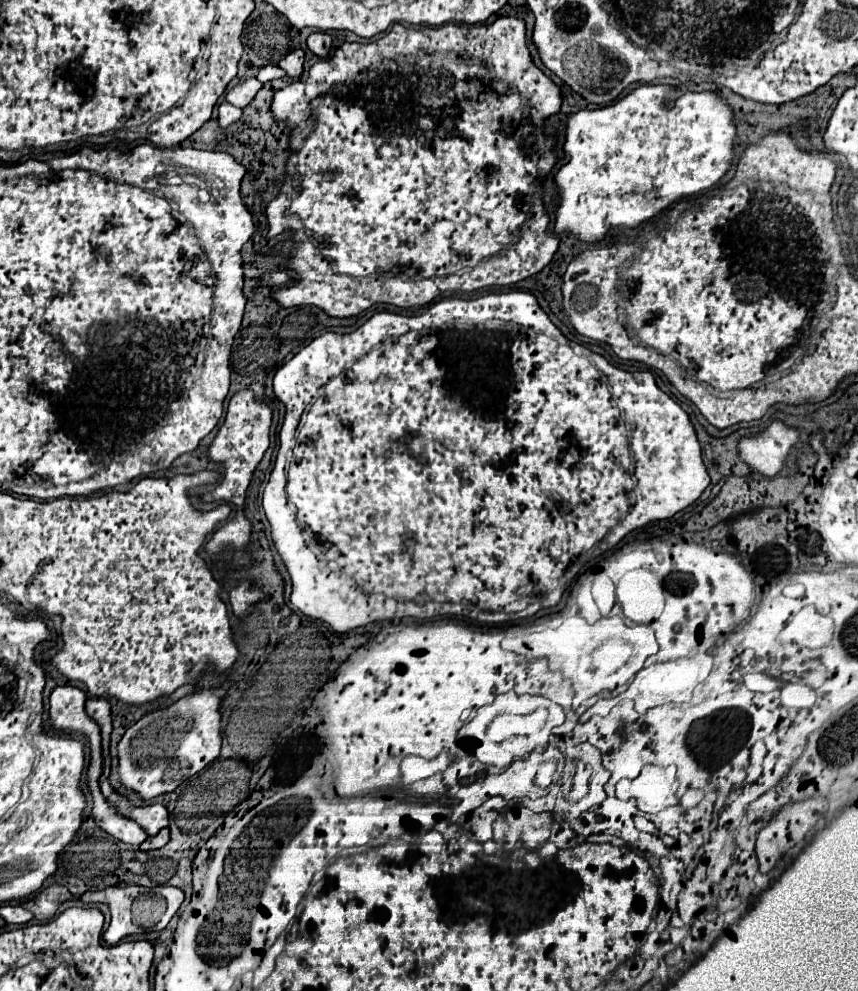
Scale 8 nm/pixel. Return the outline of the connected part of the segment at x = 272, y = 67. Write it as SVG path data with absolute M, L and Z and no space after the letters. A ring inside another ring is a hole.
M268 64L268 66L264 66L260 72L258 72L258 80L262 82L262 84L266 84L266 82L270 82L270 80L278 80L278 78L282 78L286 72L278 66L278 64Z

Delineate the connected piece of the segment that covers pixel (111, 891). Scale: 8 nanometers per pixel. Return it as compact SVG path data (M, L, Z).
M108 886L104 890L96 890L96 892L90 890L90 892L84 892L80 896L80 900L84 904L90 904L90 902L106 902L110 906L112 920L110 920L108 930L104 932L106 944L116 944L124 936L144 932L142 926L136 926L132 922L132 902L134 902L134 898L142 890L144 890L142 886L124 886L124 888L120 888L120 886Z

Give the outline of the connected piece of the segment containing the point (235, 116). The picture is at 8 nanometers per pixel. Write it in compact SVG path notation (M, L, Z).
M222 102L222 104L220 104L220 108L218 108L218 112L220 112L218 122L220 122L220 126L222 126L222 128L226 128L226 126L230 126L230 124L238 122L238 120L240 120L240 116L242 116L242 110L240 110L240 108L236 108L236 106L232 106L232 104L228 104L228 102Z

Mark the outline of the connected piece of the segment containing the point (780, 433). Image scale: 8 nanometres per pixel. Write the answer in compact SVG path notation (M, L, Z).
M772 420L764 432L744 436L738 442L738 458L748 468L772 478L786 466L788 454L798 444L800 434L798 428Z

